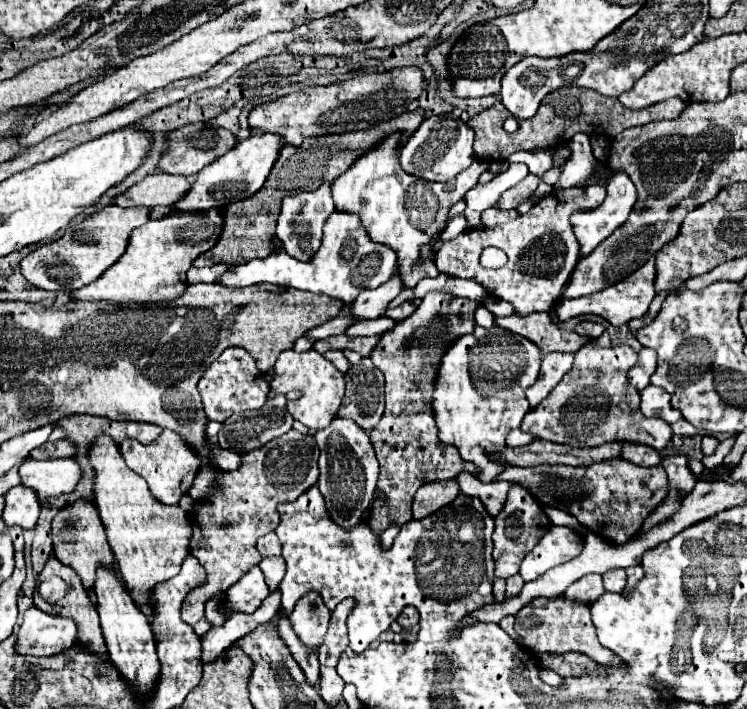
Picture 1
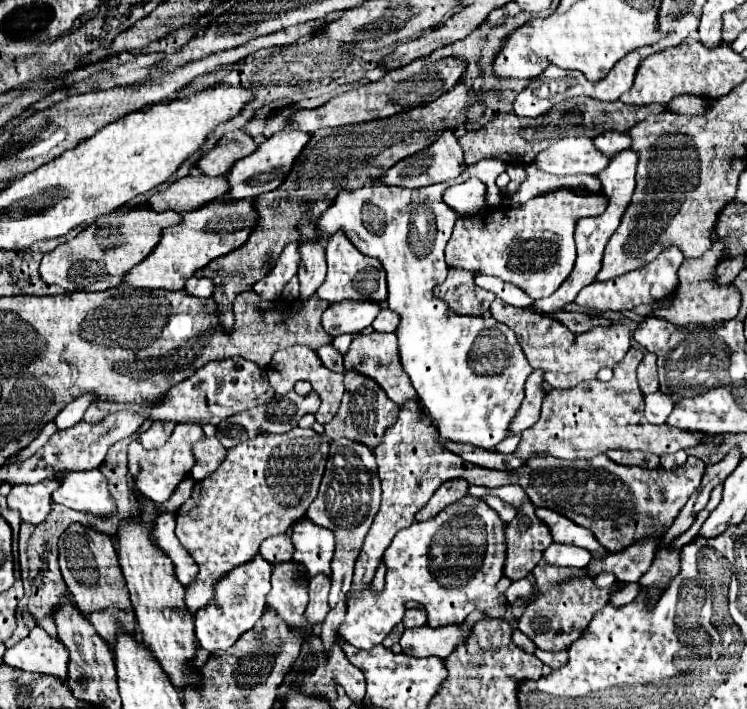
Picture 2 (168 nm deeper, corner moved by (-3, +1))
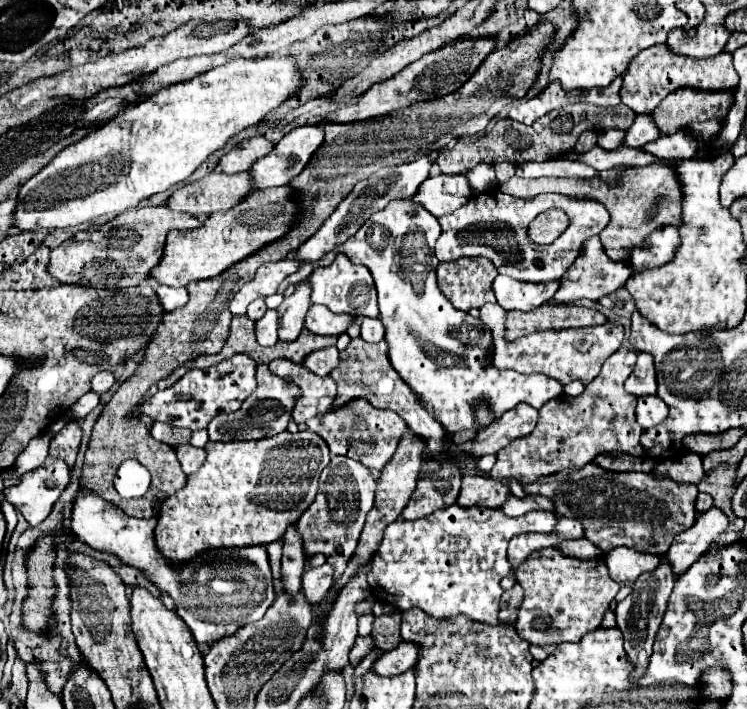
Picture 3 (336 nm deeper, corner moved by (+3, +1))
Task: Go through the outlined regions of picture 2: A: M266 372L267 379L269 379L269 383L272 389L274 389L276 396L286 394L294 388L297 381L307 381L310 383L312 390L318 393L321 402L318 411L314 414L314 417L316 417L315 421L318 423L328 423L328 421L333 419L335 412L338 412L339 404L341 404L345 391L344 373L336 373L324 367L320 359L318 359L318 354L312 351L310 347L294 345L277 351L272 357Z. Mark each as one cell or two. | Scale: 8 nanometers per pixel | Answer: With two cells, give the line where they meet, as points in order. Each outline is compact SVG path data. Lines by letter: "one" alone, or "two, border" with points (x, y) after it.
A: one

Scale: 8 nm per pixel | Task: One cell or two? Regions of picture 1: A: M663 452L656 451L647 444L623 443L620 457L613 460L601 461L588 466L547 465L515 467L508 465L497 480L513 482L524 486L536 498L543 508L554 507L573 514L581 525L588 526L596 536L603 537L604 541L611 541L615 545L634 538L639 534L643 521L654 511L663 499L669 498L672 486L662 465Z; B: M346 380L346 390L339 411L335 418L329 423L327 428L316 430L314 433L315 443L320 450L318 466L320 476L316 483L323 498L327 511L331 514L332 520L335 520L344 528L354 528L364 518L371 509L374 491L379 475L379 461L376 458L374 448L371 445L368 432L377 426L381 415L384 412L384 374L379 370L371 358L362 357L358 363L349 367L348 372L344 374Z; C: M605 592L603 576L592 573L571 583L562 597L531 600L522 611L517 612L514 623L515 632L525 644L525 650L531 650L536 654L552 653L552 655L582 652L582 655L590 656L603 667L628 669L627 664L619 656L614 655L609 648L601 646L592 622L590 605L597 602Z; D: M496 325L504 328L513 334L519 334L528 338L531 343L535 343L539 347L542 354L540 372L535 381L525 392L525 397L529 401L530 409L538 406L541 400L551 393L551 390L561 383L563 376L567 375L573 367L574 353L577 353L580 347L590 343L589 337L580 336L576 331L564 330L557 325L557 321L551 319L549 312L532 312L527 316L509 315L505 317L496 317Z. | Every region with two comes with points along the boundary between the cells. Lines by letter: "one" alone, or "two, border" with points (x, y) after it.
A: two, border (619, 457), (639, 465), (651, 466), (658, 463), (661, 464)
B: two, border (336, 415), (352, 419), (367, 432)
C: two, border (562, 597), (576, 603), (589, 605)
D: two, border (572, 354), (556, 350), (548, 351), (542, 355)

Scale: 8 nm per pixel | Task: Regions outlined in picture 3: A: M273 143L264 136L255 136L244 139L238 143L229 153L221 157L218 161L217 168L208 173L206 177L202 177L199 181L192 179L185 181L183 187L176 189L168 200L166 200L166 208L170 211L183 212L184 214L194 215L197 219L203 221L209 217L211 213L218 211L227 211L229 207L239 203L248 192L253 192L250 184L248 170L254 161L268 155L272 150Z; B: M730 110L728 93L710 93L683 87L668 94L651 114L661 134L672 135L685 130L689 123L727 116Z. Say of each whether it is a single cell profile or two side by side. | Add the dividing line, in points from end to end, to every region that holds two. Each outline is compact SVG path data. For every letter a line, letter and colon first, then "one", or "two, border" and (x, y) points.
A: two, border (216, 169), (225, 173), (246, 172)
B: one

